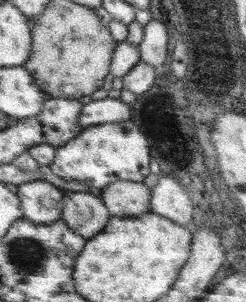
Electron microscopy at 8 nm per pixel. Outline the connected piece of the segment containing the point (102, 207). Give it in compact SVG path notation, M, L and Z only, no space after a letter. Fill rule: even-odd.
M68 192L64 194L64 216L62 220L84 238L92 238L106 230L112 220L112 212L102 200L90 192Z

